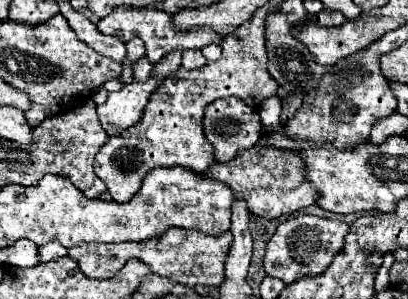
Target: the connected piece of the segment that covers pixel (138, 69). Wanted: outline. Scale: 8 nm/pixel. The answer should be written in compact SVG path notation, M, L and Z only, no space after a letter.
M145 57L139 59L139 61L133 65L133 77L135 77L137 81L147 81L151 71L153 71L153 63L149 63Z

